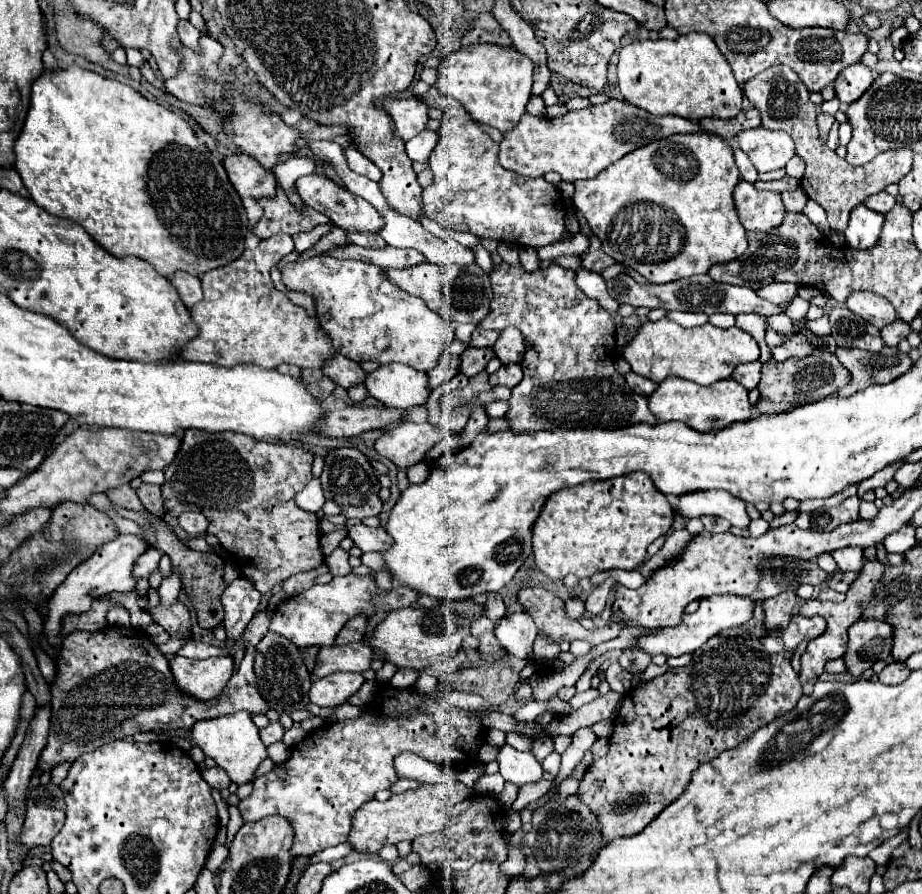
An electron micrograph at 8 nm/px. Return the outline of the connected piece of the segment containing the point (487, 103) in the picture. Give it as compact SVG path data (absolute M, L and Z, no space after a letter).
M475 43L461 47L439 63L437 72L436 88L440 94L457 99L475 121L497 127L499 131L509 131L517 125L531 97L533 63L511 45Z

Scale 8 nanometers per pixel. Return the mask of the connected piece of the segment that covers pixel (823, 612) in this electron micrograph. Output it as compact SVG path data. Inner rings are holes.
M865 561L865 567L861 571L861 575L853 581L853 585L849 587L847 591L847 597L845 601L841 603L831 603L831 601L819 601L819 599L809 599L801 605L799 613L801 615L821 615L825 621L827 621L827 629L821 637L813 639L809 645L807 645L807 651L801 655L801 671L799 671L799 677L801 677L801 685L803 685L803 693L813 693L813 685L815 685L815 677L819 673L823 673L823 667L827 661L831 659L839 659L845 655L845 643L847 643L847 629L861 619L865 607L869 607L869 603L873 601L873 589L875 589L875 583L881 579L885 567L881 565L881 561Z

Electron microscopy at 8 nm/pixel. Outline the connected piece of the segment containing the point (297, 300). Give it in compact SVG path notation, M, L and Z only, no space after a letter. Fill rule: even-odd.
M287 291L287 295L289 295L289 299L291 299L295 305L307 307L305 311L309 311L309 315L311 315L311 317L315 317L315 307L313 307L313 303L311 303L309 295L303 295L303 293L295 293L295 291Z

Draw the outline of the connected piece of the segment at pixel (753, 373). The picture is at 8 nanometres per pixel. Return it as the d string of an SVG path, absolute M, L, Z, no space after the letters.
M757 361L745 363L745 365L734 369L732 378L741 383L743 387L747 387L747 389L757 387Z

